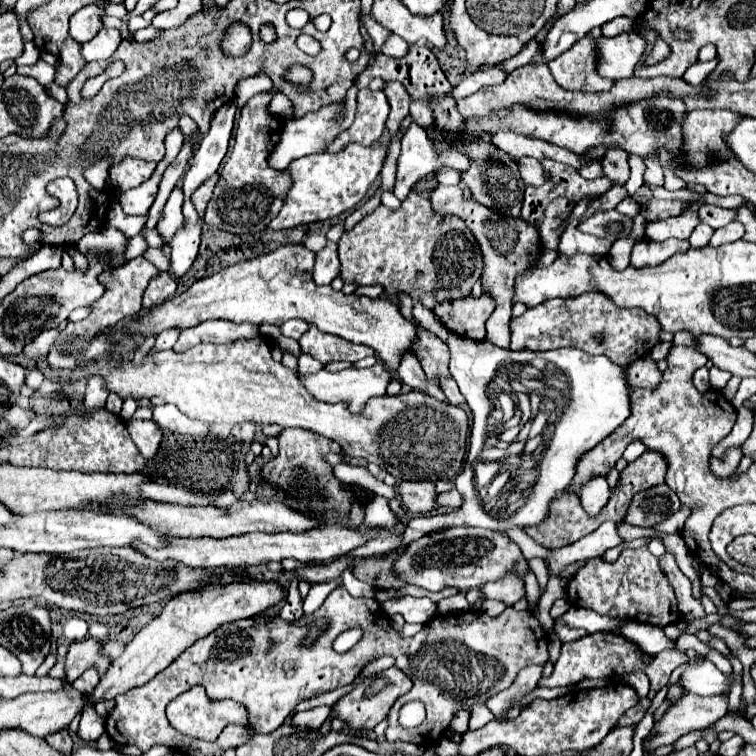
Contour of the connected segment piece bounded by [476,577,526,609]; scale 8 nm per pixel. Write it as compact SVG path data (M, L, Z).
M504 577L504 581L494 581L480 587L480 593L484 599L476 601L476 607L480 609L486 599L498 599L504 601L508 607L512 607L520 597L524 597L524 581L516 581L516 577Z

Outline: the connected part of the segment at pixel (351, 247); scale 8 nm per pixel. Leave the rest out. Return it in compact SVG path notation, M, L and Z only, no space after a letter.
M410 191L396 211L378 205L368 217L364 217L352 231L342 233L338 241L340 277L352 285L382 285L384 293L396 297L400 293L418 299L426 309L434 309L446 299L464 299L472 293L472 287L482 277L484 259L476 237L466 223L456 215L436 215L430 207L428 195Z

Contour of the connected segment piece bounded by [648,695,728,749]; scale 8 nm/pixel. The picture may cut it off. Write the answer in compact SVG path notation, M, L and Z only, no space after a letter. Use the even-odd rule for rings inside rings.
M686 695L676 705L672 705L658 723L654 723L654 739L648 749L656 749L660 745L670 745L678 737L694 731L706 729L728 711L728 697L696 697Z

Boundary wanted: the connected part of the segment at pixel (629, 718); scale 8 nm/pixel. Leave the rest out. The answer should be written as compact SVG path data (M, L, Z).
M640 699L632 709L628 709L620 719L618 719L618 725L616 727L624 727L624 725L636 725L642 721L646 709L650 707L650 701L648 699Z

